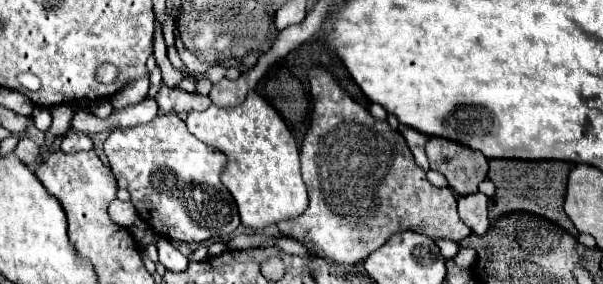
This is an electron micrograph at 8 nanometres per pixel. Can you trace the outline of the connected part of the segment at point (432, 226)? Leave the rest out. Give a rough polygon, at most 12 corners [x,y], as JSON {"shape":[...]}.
{"shape":[[323,69],[307,71],[309,207],[279,221],[361,263],[393,233],[471,235],[449,187]]}

